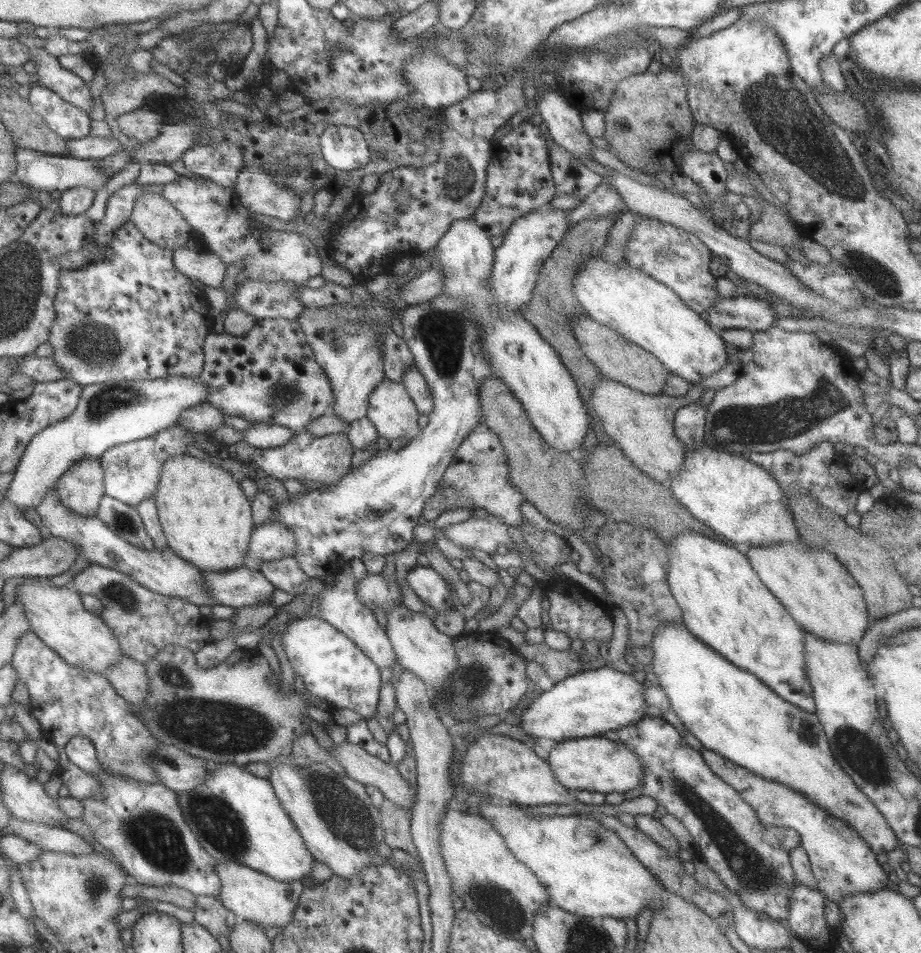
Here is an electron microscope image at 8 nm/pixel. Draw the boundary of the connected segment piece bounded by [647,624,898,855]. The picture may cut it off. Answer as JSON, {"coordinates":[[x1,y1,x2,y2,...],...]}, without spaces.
{"coordinates":[[664,624,656,630,652,642,652,659,647,670,658,678,659,687,670,702,669,708,675,712,684,729,701,743,703,749,719,754,727,761,747,770,747,773,805,794,815,806,854,828,875,855,887,853,898,846,898,838,883,815,865,794,855,787,851,778,833,758,823,728,814,713,808,713,779,698,768,686,755,678,754,674,733,666,712,648,696,640,684,626]]}

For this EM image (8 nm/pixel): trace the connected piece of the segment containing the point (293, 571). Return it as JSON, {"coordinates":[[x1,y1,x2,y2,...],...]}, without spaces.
{"coordinates":[[290,556,261,562,257,568,274,588,293,596,301,594,310,579]]}

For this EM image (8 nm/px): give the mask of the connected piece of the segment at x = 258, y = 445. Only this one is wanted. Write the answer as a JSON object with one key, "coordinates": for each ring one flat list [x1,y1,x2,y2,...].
{"coordinates":[[266,422,251,423,247,431,241,431,244,440,255,449,275,448,283,446,293,435,287,427]]}

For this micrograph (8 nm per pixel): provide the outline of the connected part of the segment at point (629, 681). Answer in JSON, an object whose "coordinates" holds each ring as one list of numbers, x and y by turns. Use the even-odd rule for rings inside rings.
{"coordinates":[[609,665,595,670,587,668,557,681,549,690,533,699,533,702,521,713,521,728,525,730,525,735,535,741,549,739,555,743,575,738,611,736,613,731,635,725,640,718,647,715,643,684,635,681,630,674,619,672]]}

